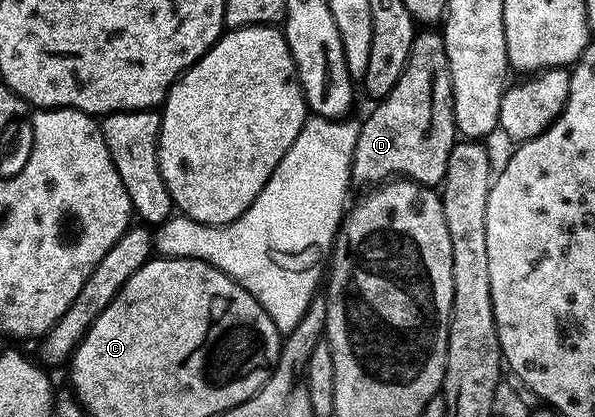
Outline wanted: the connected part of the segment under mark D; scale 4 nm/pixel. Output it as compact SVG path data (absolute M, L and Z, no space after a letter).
M421 30L414 35L411 54L399 82L386 94L384 100L372 105L373 113L359 124L359 138L355 142L352 183L376 186L394 178L414 180L416 184L437 186L444 181L449 155L459 133L453 121L453 87L447 62L445 38L437 30Z

